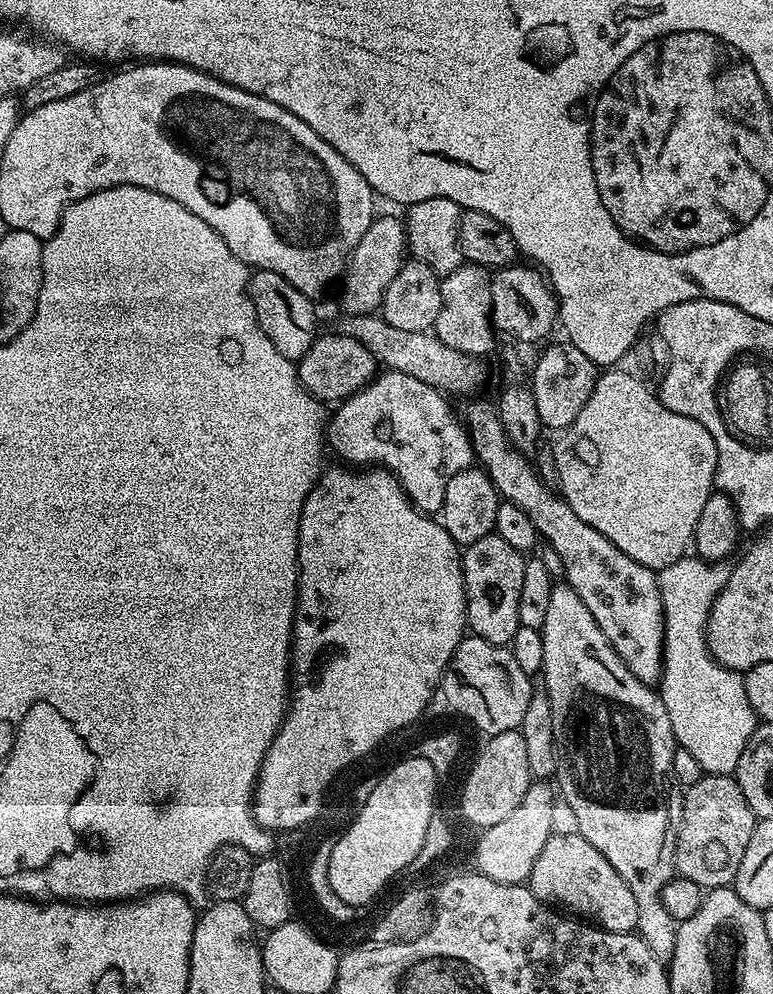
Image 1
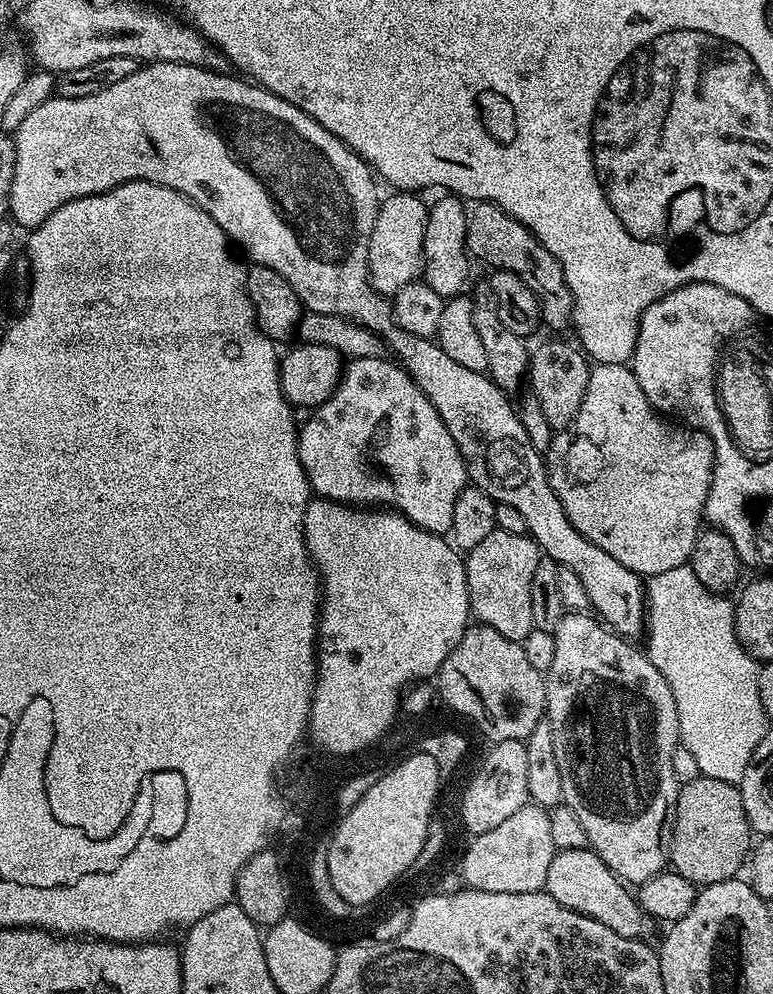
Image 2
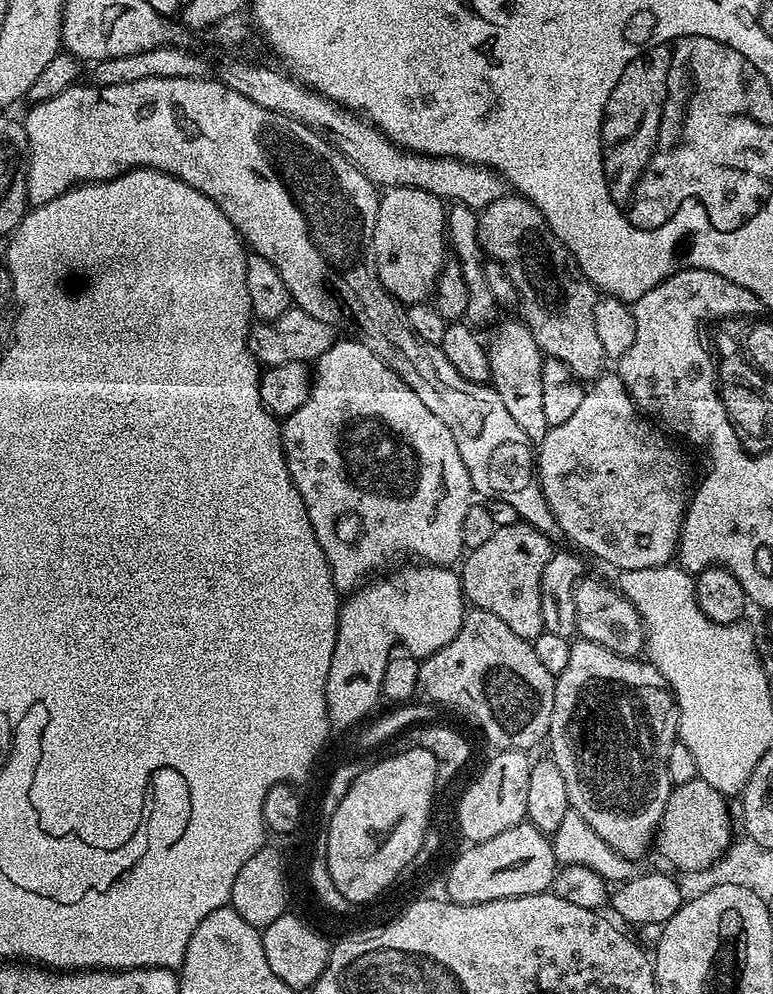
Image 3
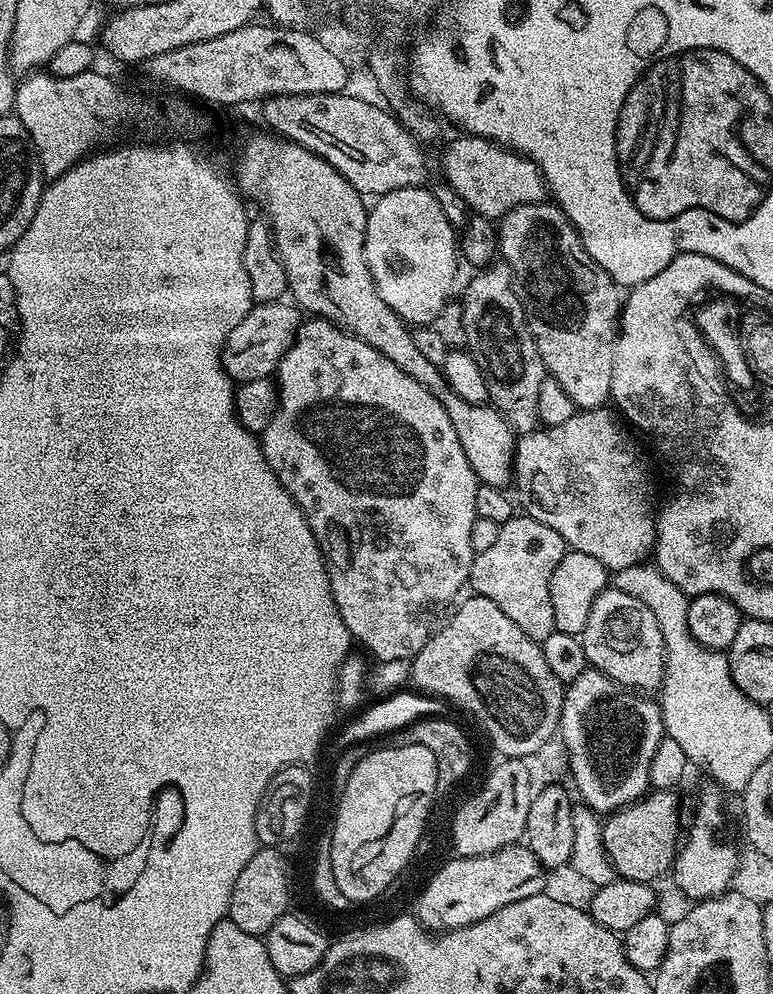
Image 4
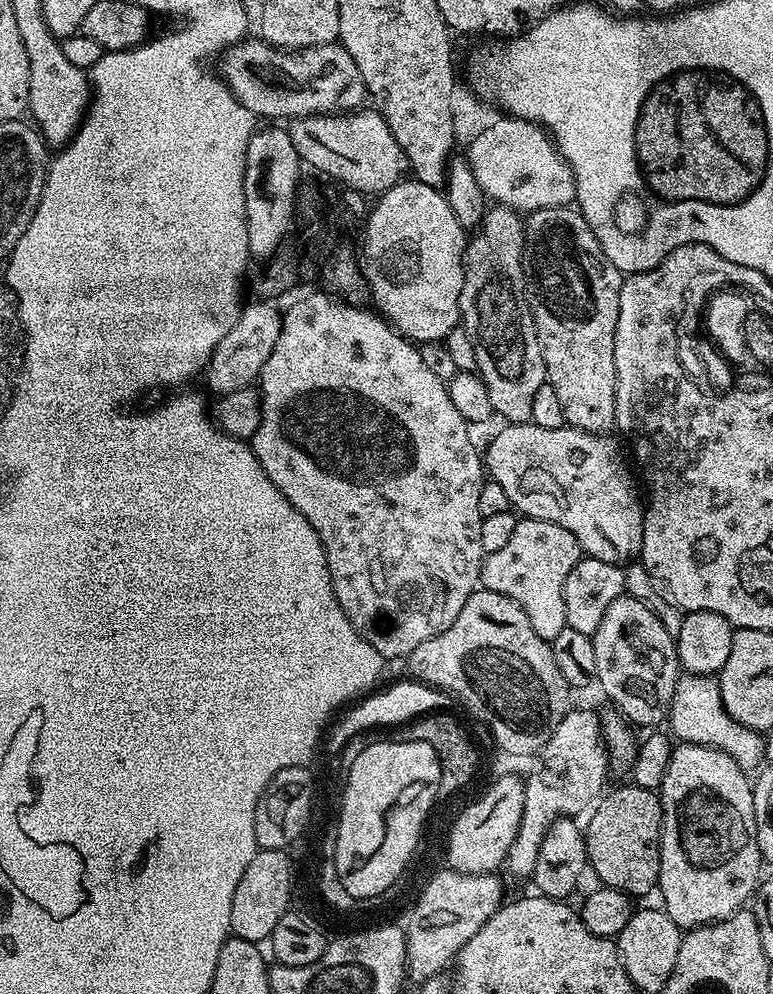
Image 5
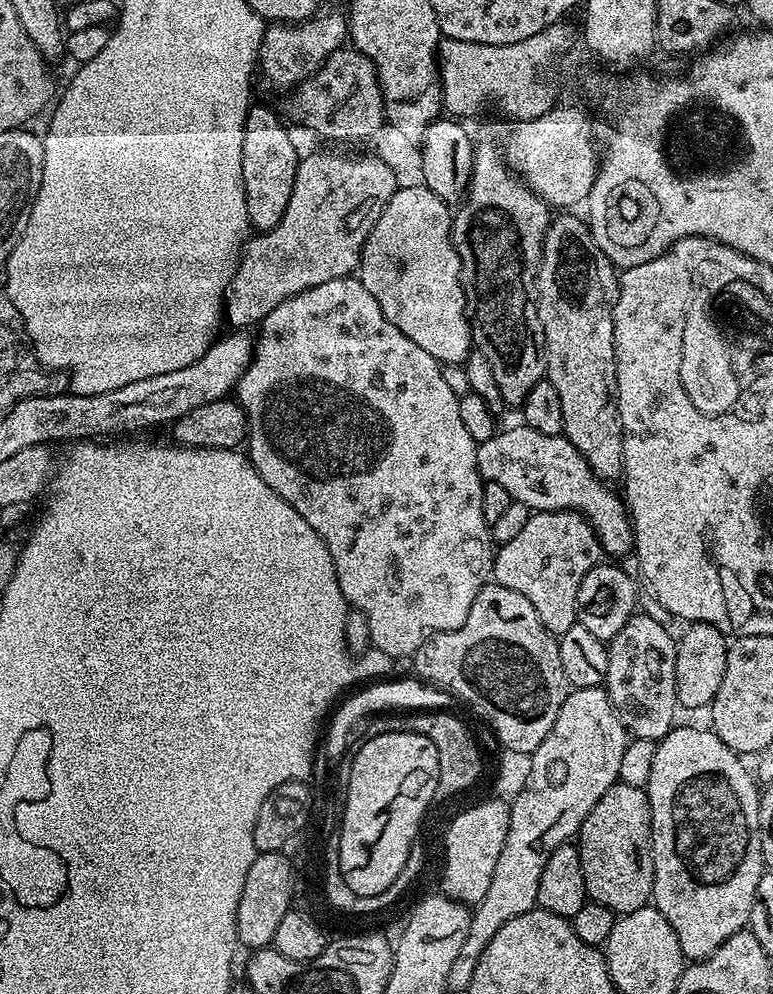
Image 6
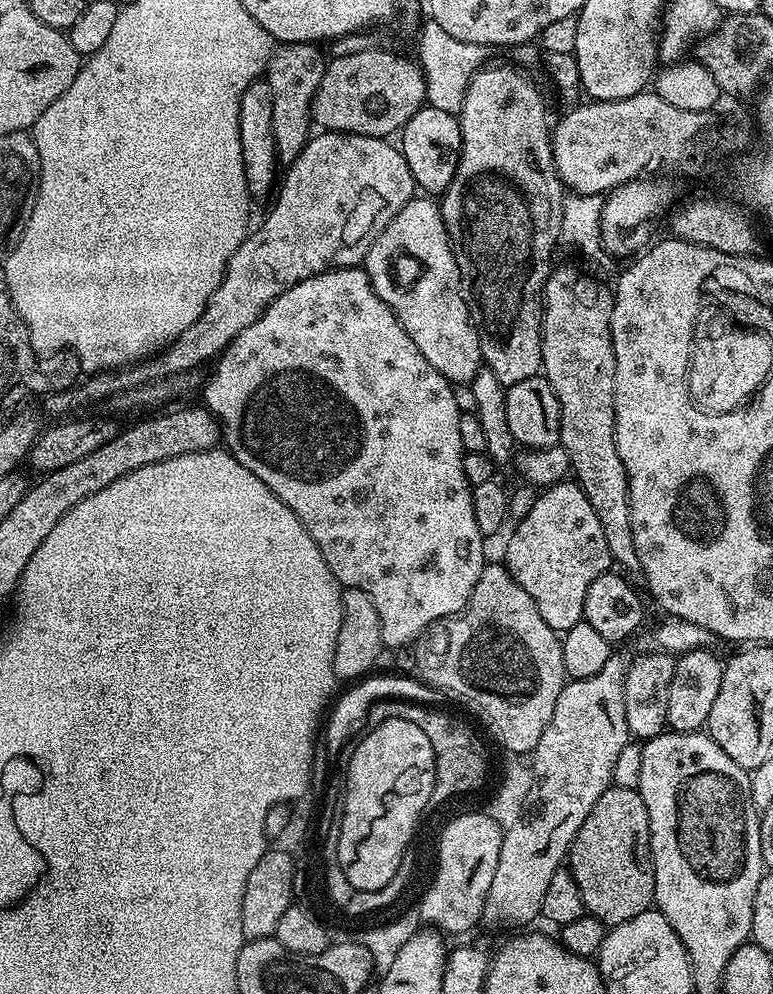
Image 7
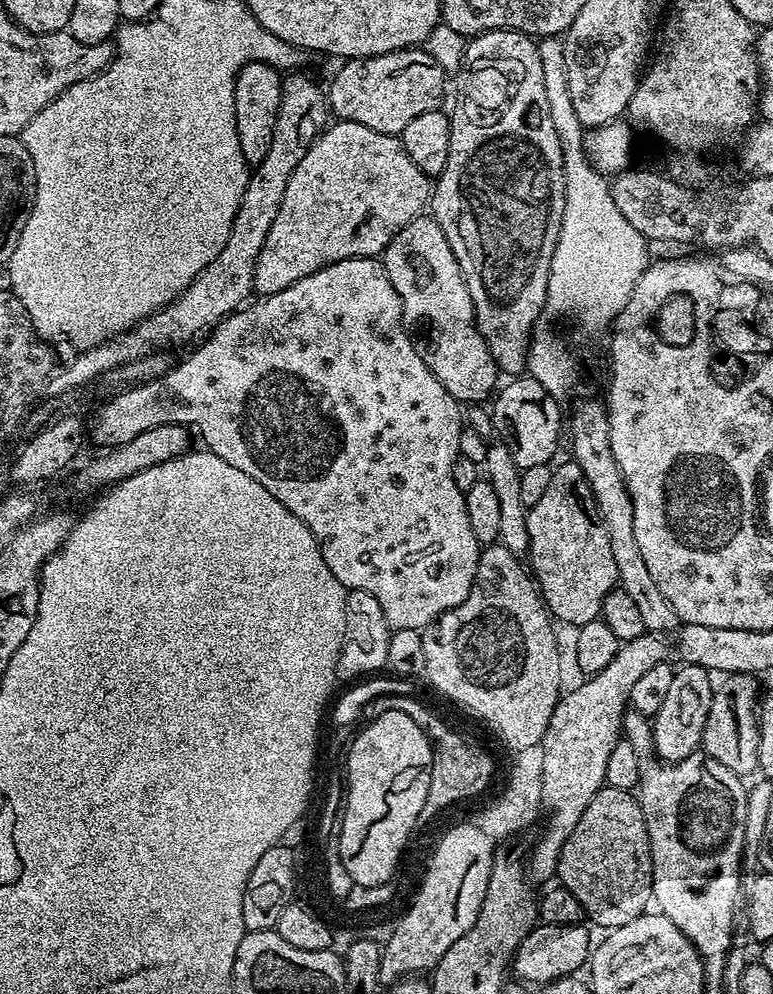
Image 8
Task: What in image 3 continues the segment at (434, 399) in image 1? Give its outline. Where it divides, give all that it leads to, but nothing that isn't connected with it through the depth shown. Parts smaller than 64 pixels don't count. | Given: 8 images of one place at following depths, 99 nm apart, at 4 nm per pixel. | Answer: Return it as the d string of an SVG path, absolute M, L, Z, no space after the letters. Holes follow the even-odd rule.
M340 338L317 358L310 394L294 414L283 417L280 438L290 478L302 494L310 526L322 554L326 554L337 592L355 592L373 574L387 569L395 556L417 556L417 561L437 566L452 566L461 559L465 551L462 526L466 510L474 503L462 454L458 454L446 425L366 346L351 338Z

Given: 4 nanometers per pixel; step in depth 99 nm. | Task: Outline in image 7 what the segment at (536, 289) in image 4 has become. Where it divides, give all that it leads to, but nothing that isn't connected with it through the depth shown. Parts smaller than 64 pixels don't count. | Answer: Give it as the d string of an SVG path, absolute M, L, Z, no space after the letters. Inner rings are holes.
M557 267L549 276L544 287L544 310L542 313L542 339L540 341L540 358L542 361L542 374L550 382L554 394L558 398L560 407L560 442L559 447L563 448L568 456L571 475L575 483L579 484L581 490L590 498L590 506L594 506L594 514L598 514L598 522L602 522L602 534L606 534L606 546L610 546L610 554L617 569L623 570L629 577L641 575L640 563L638 562L638 550L634 546L634 530L630 522L630 494L628 493L628 475L626 466L622 466L622 458L618 458L616 449L616 415L614 414L614 386L616 385L616 363L612 353L612 302L614 292L611 287L599 284L572 268Z

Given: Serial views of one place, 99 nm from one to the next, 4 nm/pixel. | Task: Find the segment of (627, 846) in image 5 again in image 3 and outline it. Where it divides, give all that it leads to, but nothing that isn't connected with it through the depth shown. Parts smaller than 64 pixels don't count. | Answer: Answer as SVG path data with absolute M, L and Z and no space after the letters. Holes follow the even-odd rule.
M694 779L690 782L682 782L675 785L666 802L666 810L660 819L660 825L656 827L654 837L655 851L660 851L660 856L668 864L673 864L677 873L684 871L706 870L710 865L716 864L728 850L729 844L734 839L734 827L731 814L728 812L729 801L710 786L710 782L702 779Z

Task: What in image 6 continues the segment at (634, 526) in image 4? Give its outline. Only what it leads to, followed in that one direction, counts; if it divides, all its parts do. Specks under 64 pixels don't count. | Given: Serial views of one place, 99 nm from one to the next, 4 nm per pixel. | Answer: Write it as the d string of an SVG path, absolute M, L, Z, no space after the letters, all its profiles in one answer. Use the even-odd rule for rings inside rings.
M527 426L508 428L497 431L494 438L479 444L476 450L476 465L480 471L481 480L498 482L512 495L513 501L525 504L532 512L578 512L587 520L588 525L596 532L600 547L609 557L620 558L633 551L632 517L628 514L628 505L624 503L619 491L611 492L605 481L598 480L590 470L586 458L563 434L547 436L538 434L538 430Z

